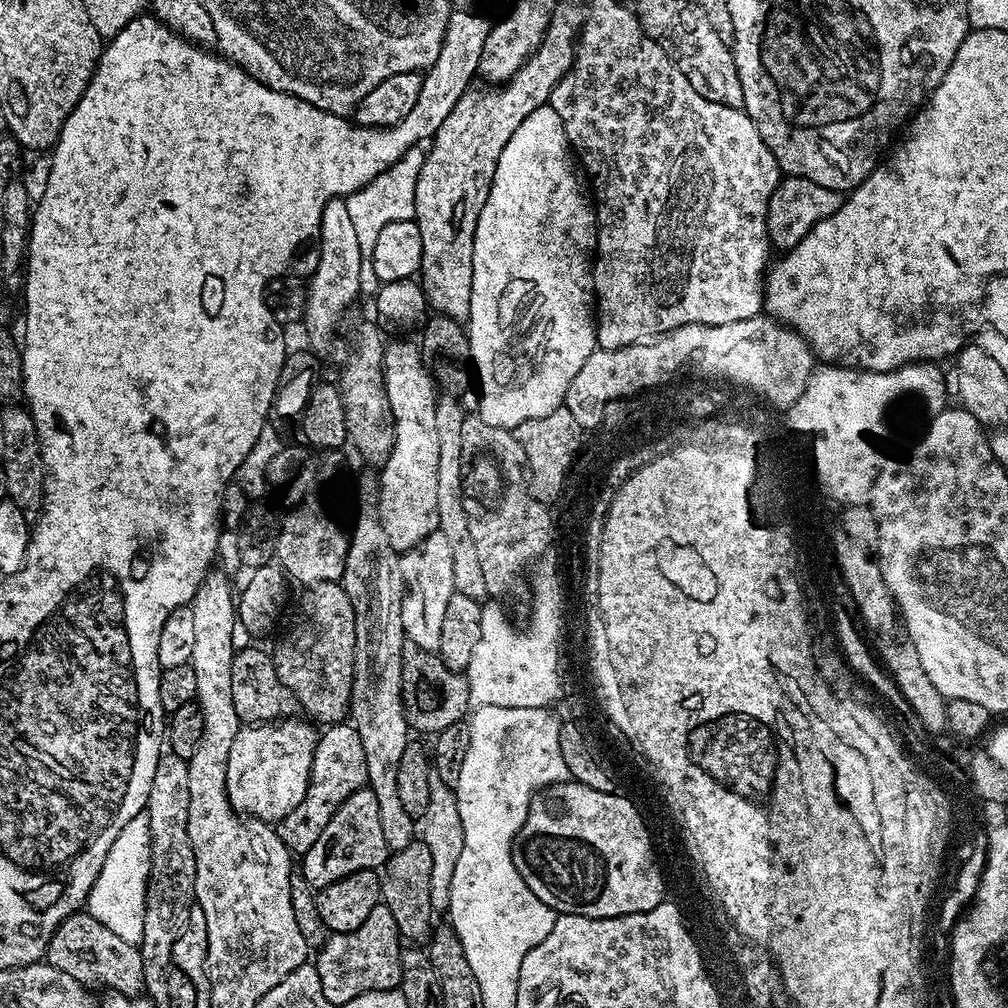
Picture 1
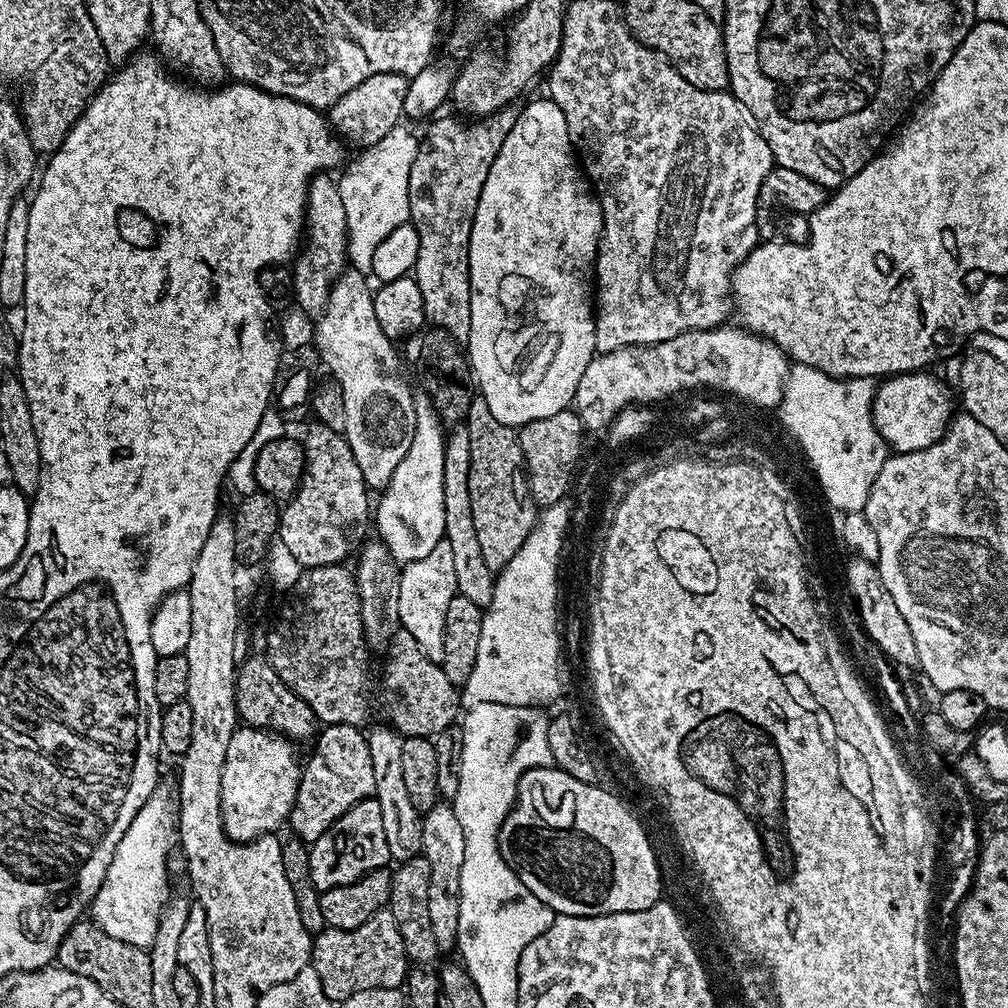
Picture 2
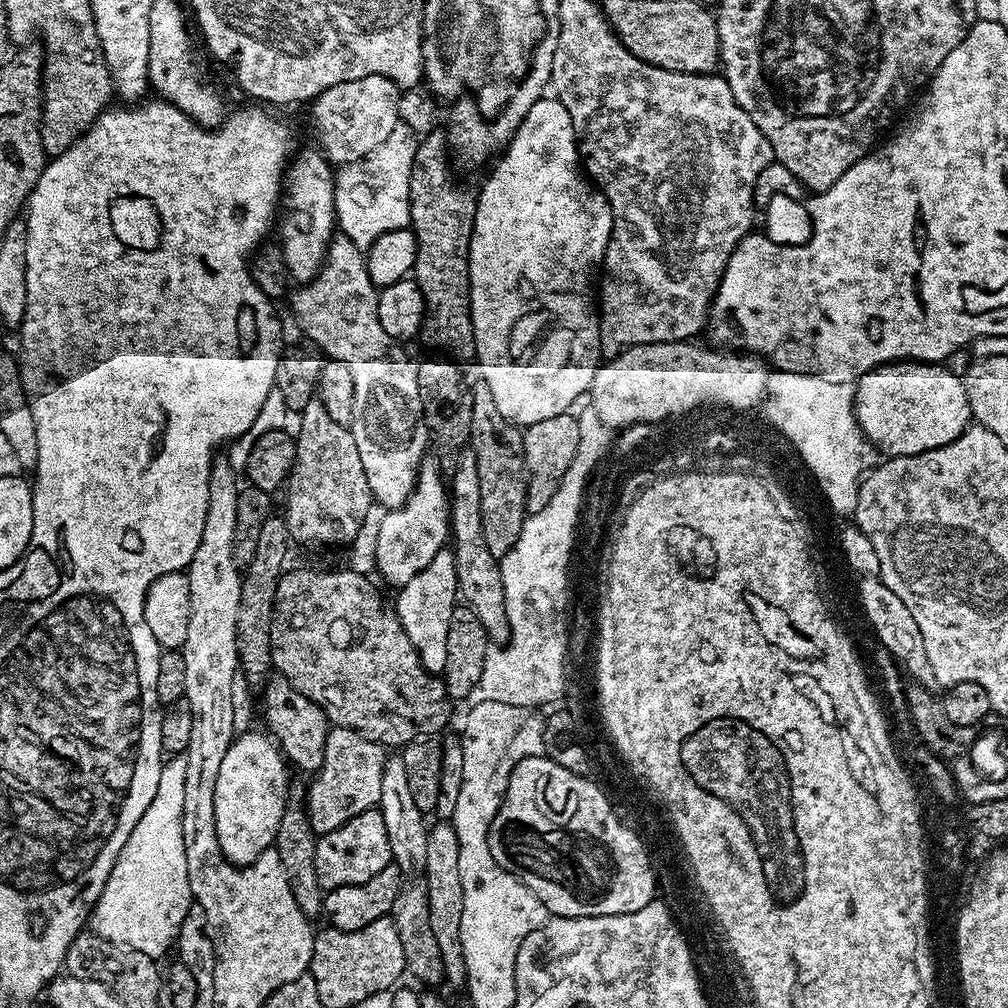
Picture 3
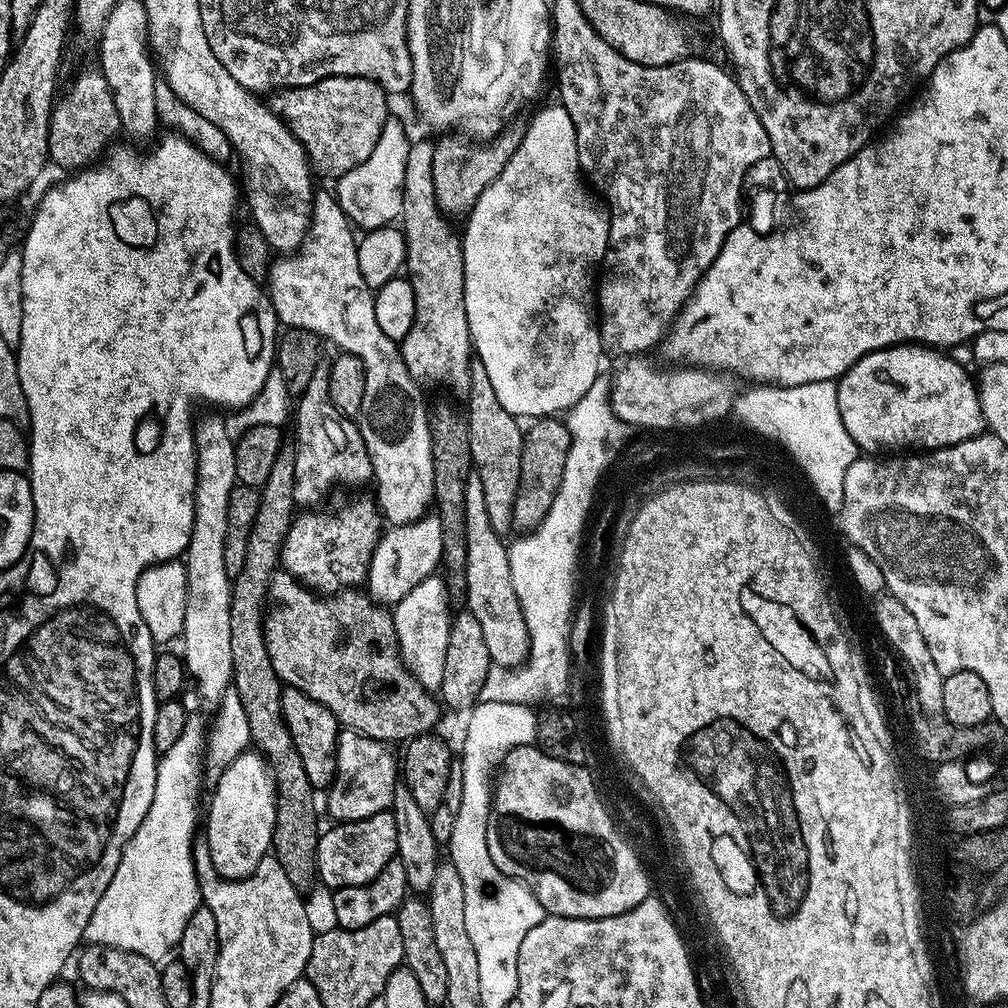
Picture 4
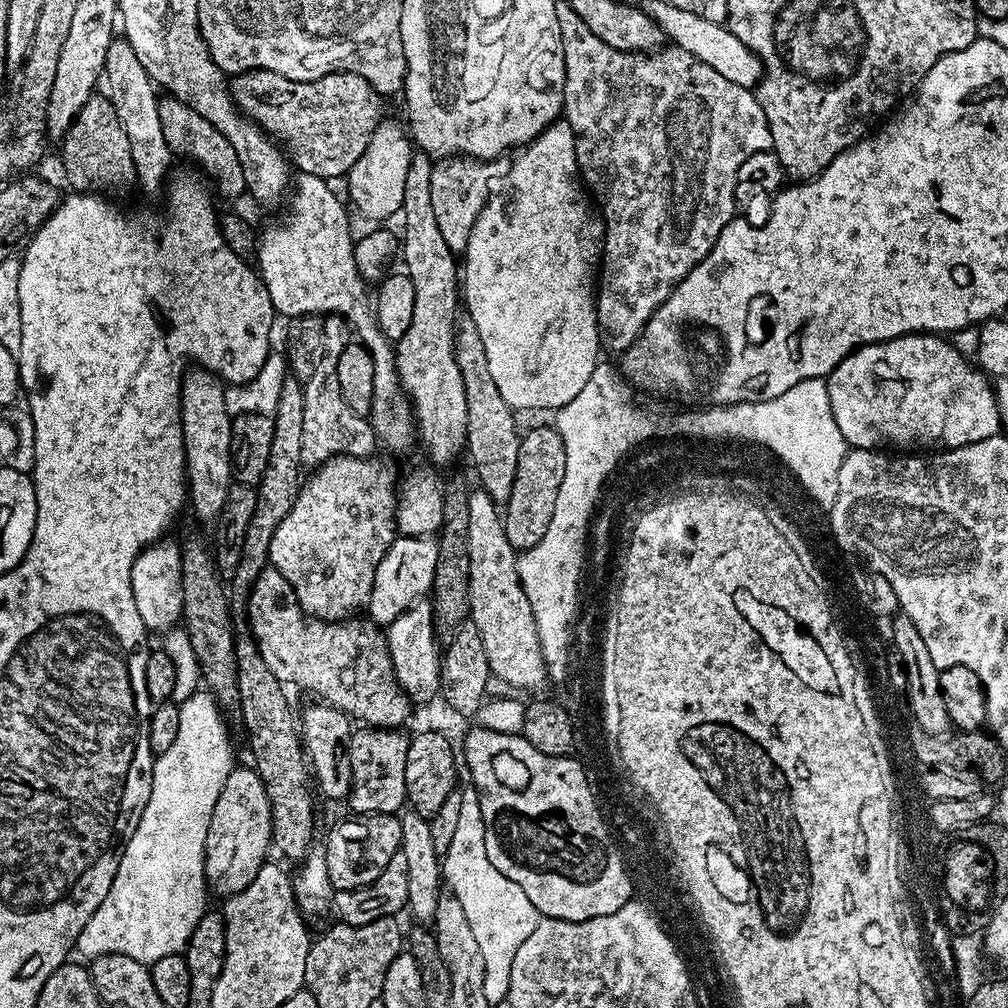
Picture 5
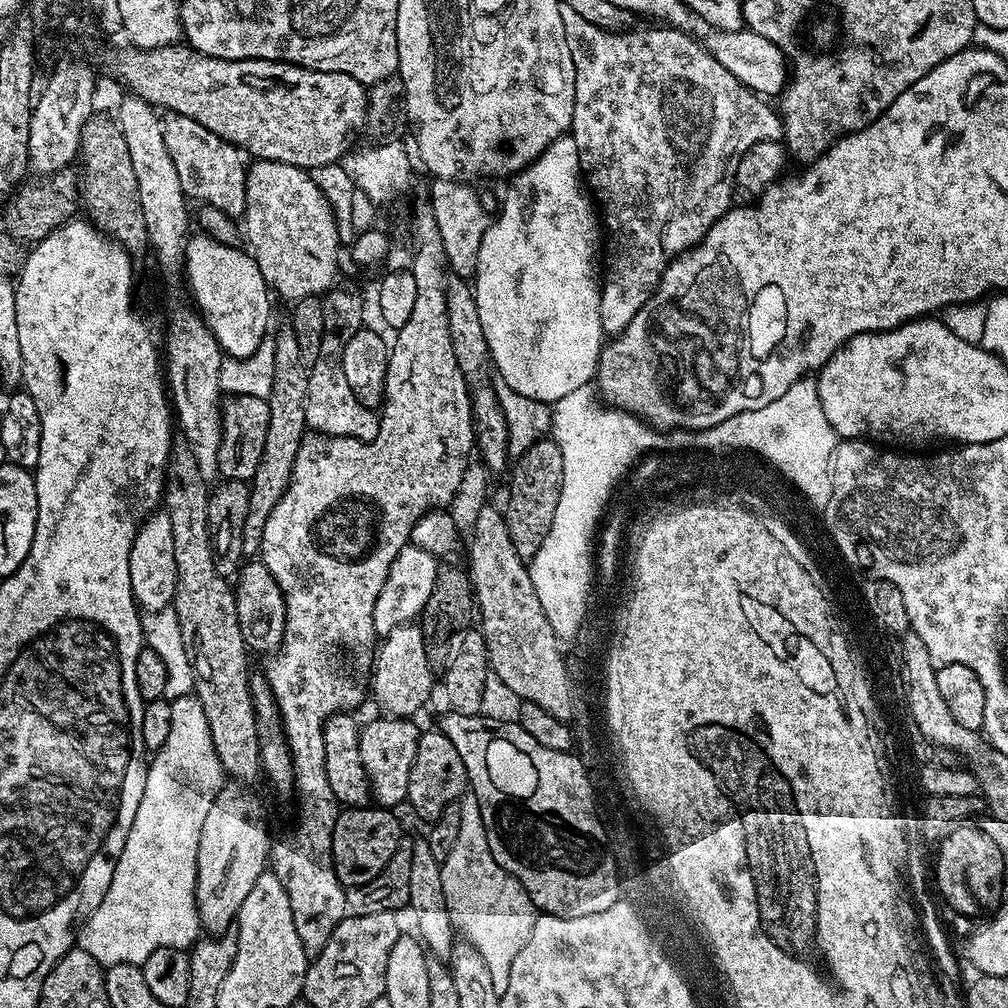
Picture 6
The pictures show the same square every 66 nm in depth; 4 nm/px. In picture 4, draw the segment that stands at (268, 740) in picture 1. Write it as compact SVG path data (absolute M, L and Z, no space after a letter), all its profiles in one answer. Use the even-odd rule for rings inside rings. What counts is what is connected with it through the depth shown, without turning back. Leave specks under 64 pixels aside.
M245 750L223 765L212 801L207 801L208 837L206 843L214 868L224 880L244 880L254 874L258 862L269 855L276 825L276 784L268 761L255 750Z

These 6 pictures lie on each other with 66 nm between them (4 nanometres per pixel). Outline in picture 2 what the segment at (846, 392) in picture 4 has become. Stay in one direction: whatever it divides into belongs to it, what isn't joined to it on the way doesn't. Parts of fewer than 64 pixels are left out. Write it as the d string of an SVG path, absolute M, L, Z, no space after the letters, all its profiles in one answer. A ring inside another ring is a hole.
M928 370L902 372L898 376L890 376L879 381L876 396L872 399L872 417L878 434L882 434L882 438L888 443L888 447L893 453L922 450L941 440L944 437L944 431L948 429L954 415L953 393L939 375L931 376L930 373L931 371Z

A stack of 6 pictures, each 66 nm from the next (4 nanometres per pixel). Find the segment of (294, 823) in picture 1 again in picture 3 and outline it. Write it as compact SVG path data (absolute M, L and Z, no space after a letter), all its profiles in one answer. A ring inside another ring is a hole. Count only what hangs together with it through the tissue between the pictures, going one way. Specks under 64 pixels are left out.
M329 727L326 738L326 754L322 760L322 766L311 777L312 785L306 788L306 807L310 826L316 831L317 837L326 835L330 830L338 830L350 818L362 814L366 810L377 807L382 798L382 776L386 752L381 745L373 740L367 740L361 732L355 732L349 728Z

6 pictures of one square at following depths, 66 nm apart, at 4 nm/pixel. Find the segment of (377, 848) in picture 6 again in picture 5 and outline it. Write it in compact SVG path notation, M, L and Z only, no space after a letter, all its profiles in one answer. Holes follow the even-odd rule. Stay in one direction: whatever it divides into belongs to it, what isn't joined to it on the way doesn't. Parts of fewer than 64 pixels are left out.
M356 814L353 820L340 820L328 832L322 841L326 858L326 874L330 874L330 882L336 892L354 890L374 882L382 870L386 870L386 862L399 852L402 842L402 826L400 816L393 814Z

